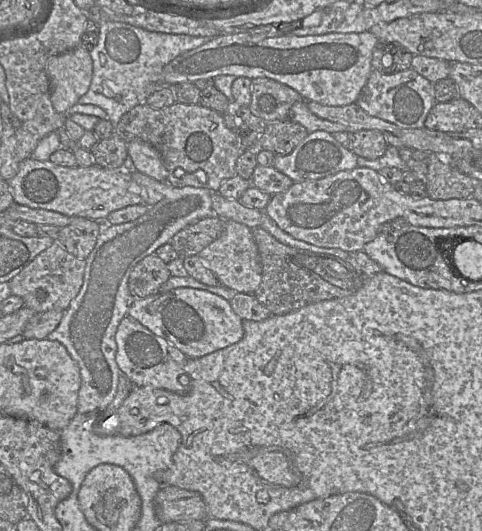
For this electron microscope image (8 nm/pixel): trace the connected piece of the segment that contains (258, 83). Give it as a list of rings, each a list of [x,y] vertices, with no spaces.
[[[267,77],[251,79],[250,111],[265,122],[288,119],[291,107],[303,97],[293,88]]]

